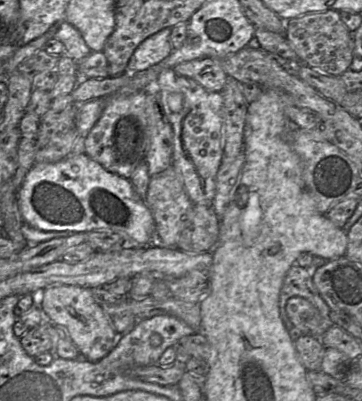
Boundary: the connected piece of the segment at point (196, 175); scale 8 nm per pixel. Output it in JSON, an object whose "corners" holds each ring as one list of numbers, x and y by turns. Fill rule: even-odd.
{"corners":[[165,68,160,72,156,90,162,112,172,127,172,166,180,175,192,203,213,208,216,177,223,159,222,94,206,90,194,80,177,74,173,68],[172,94,182,95,183,104,178,111,168,105,168,98]]}

